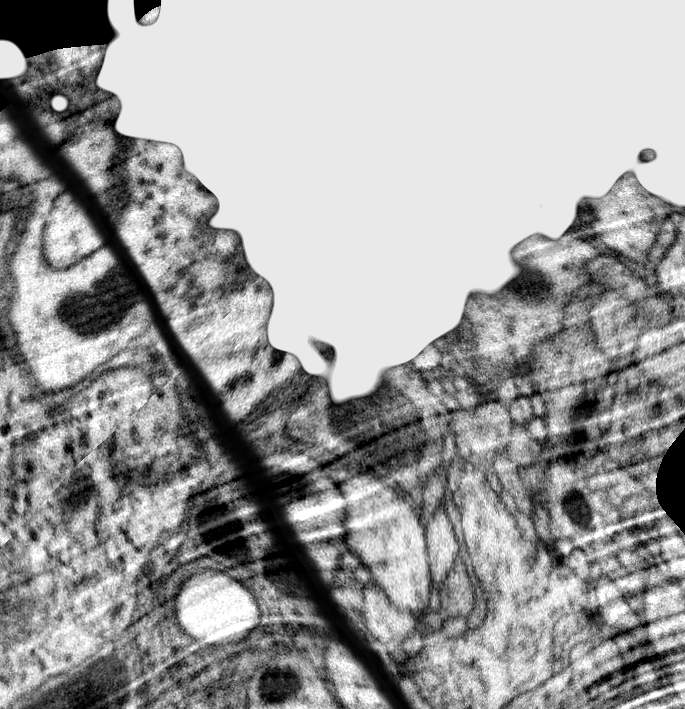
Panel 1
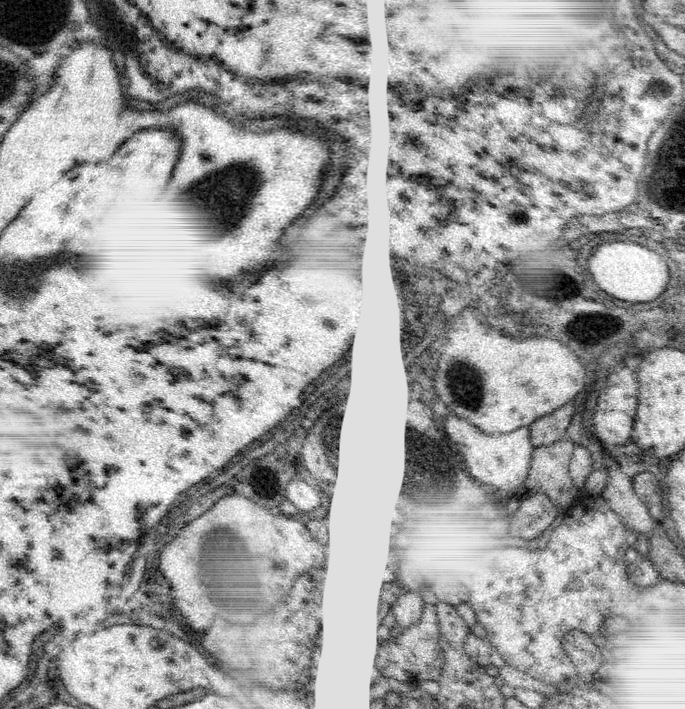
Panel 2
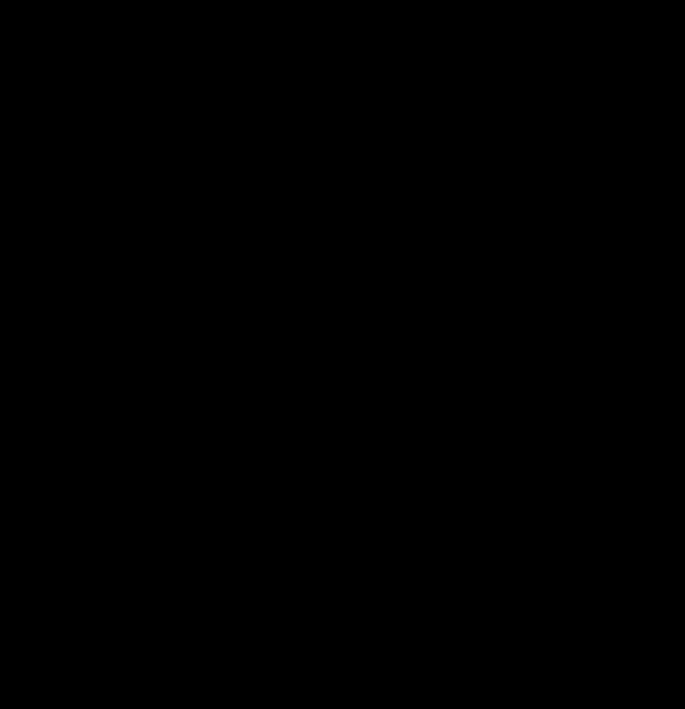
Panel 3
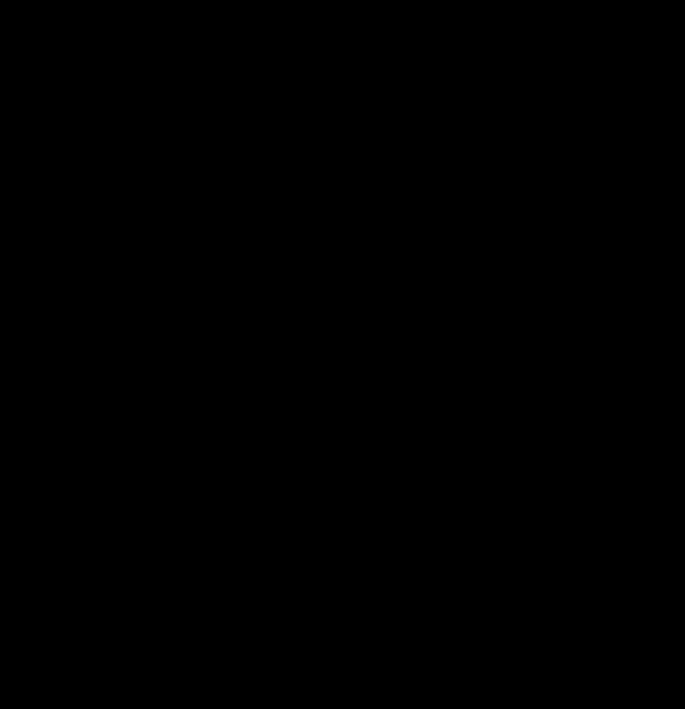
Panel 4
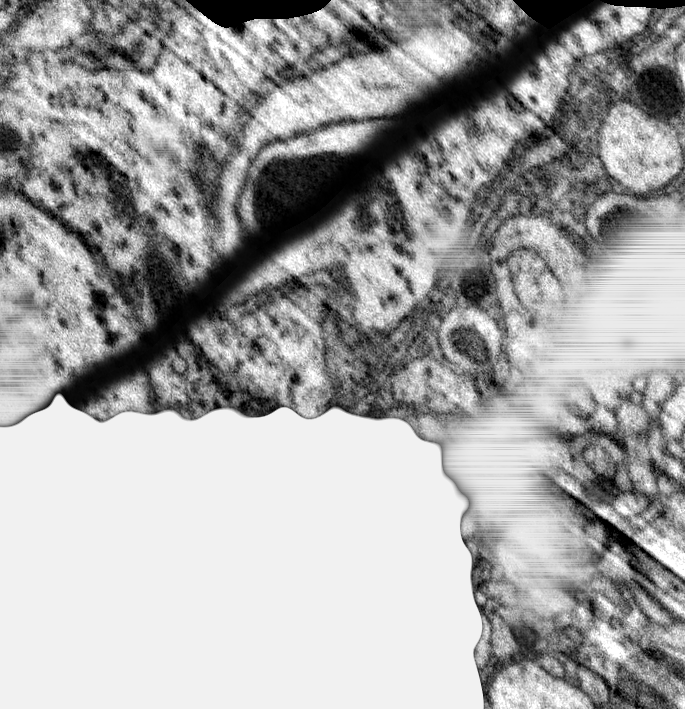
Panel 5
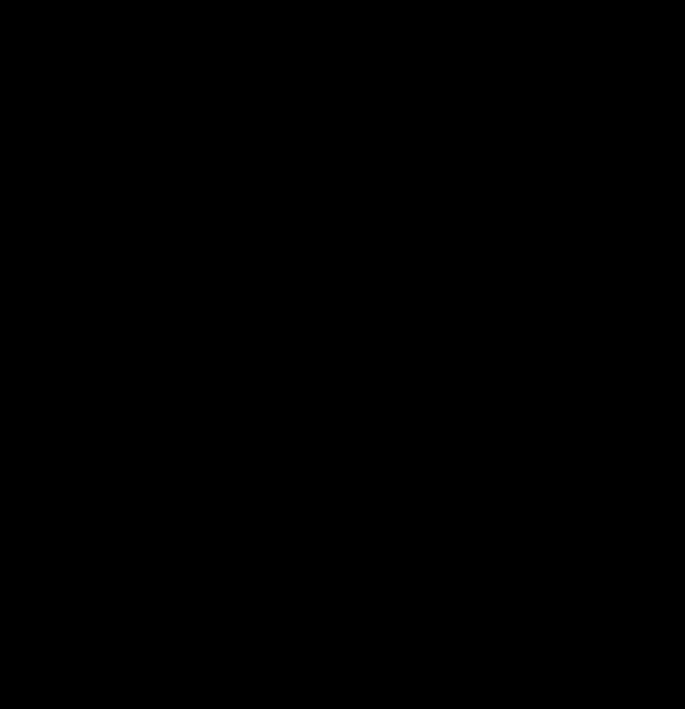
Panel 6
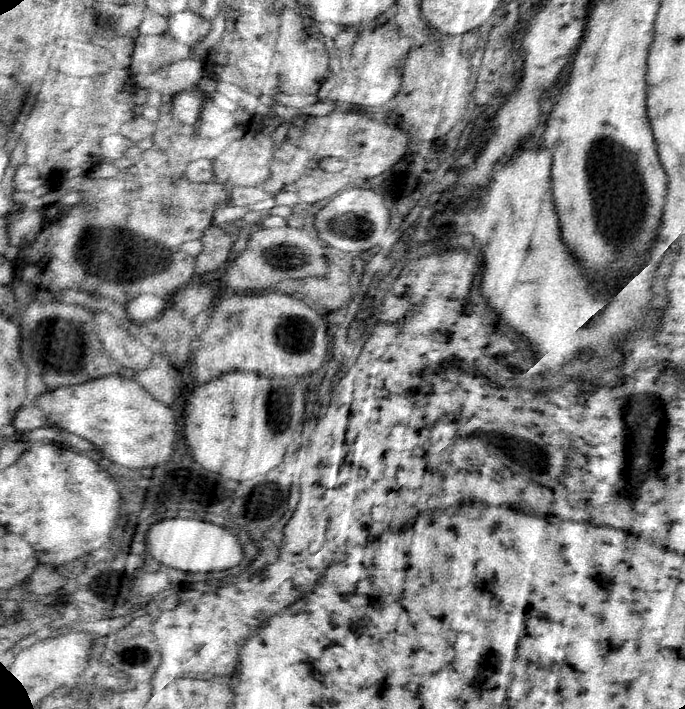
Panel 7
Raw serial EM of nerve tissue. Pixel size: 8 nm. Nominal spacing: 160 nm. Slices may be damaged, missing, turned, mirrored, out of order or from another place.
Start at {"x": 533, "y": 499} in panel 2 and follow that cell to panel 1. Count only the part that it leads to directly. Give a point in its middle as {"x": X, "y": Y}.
{"x": 456, "y": 594}

